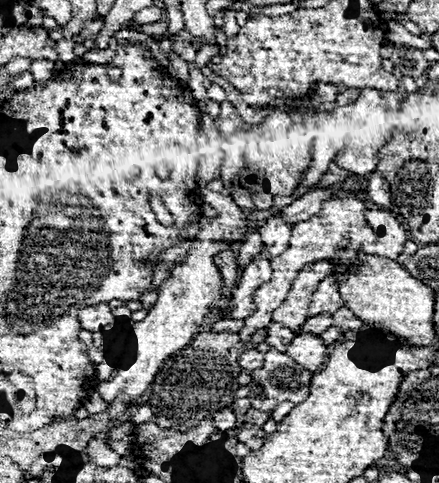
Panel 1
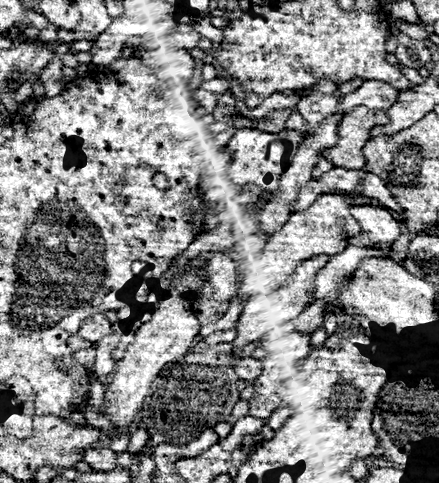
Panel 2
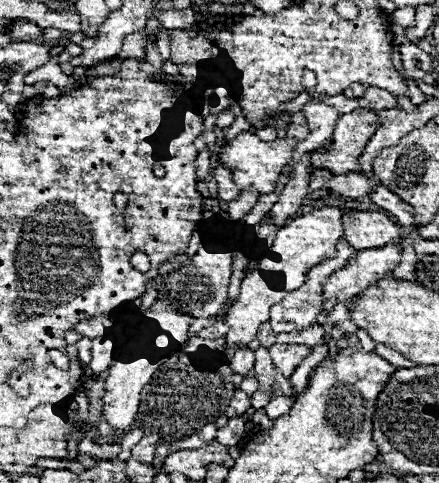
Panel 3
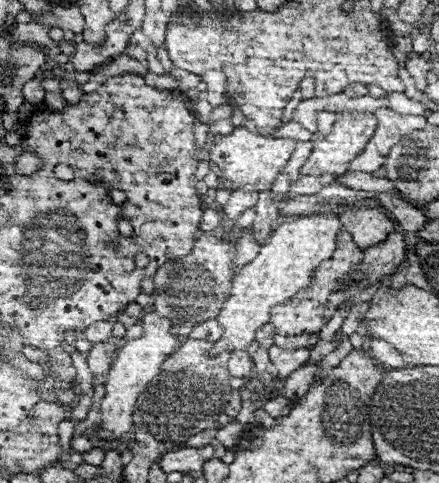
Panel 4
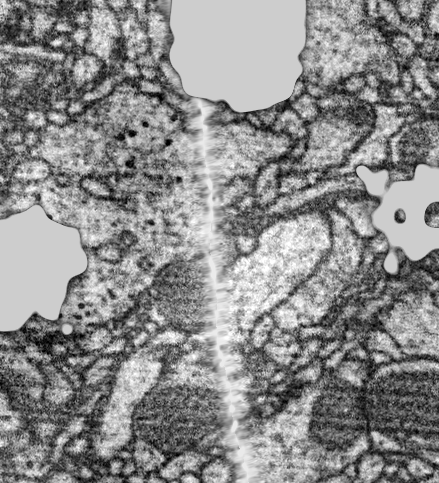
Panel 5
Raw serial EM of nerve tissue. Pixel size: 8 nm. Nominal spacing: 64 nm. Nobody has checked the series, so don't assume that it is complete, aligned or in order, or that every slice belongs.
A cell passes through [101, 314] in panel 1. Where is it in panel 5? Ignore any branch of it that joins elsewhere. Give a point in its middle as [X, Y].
[97, 341]

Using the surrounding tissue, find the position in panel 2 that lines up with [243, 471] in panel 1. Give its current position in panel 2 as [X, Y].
[240, 479]

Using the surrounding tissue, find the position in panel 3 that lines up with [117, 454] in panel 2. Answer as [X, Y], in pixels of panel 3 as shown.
[114, 447]

